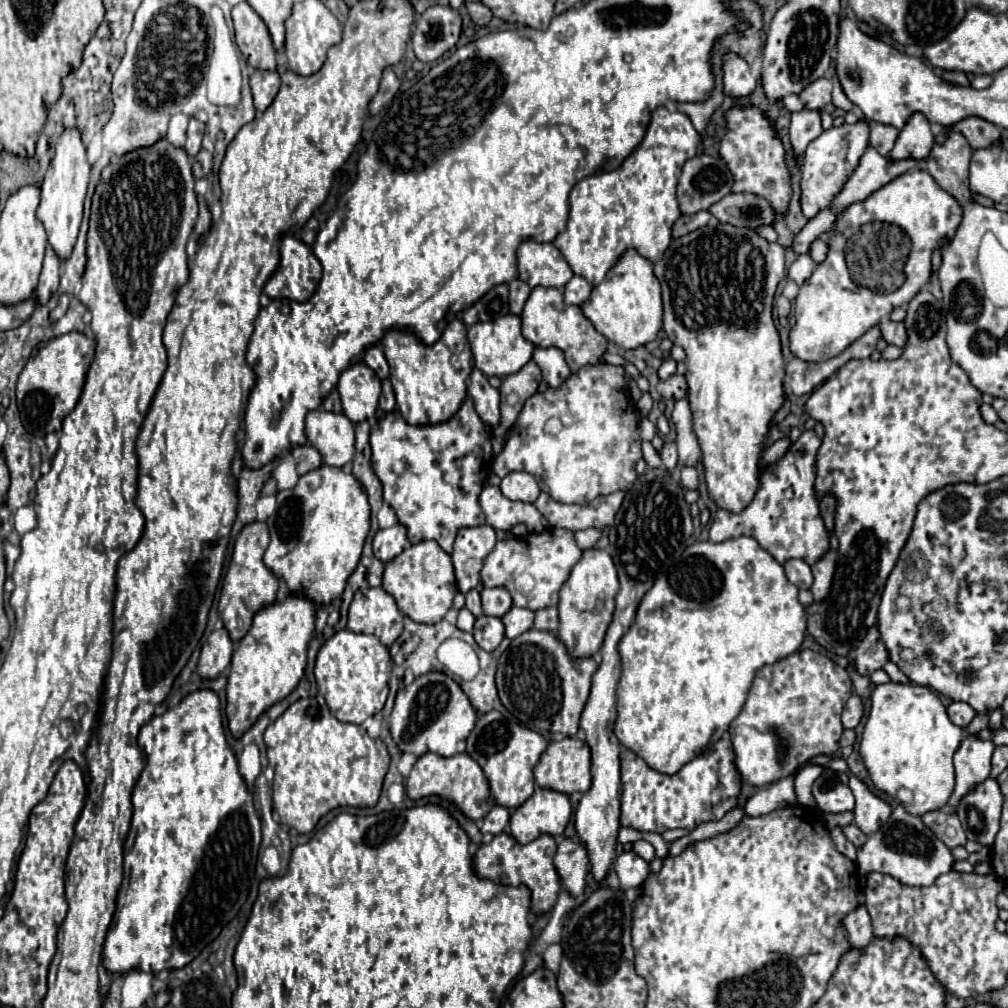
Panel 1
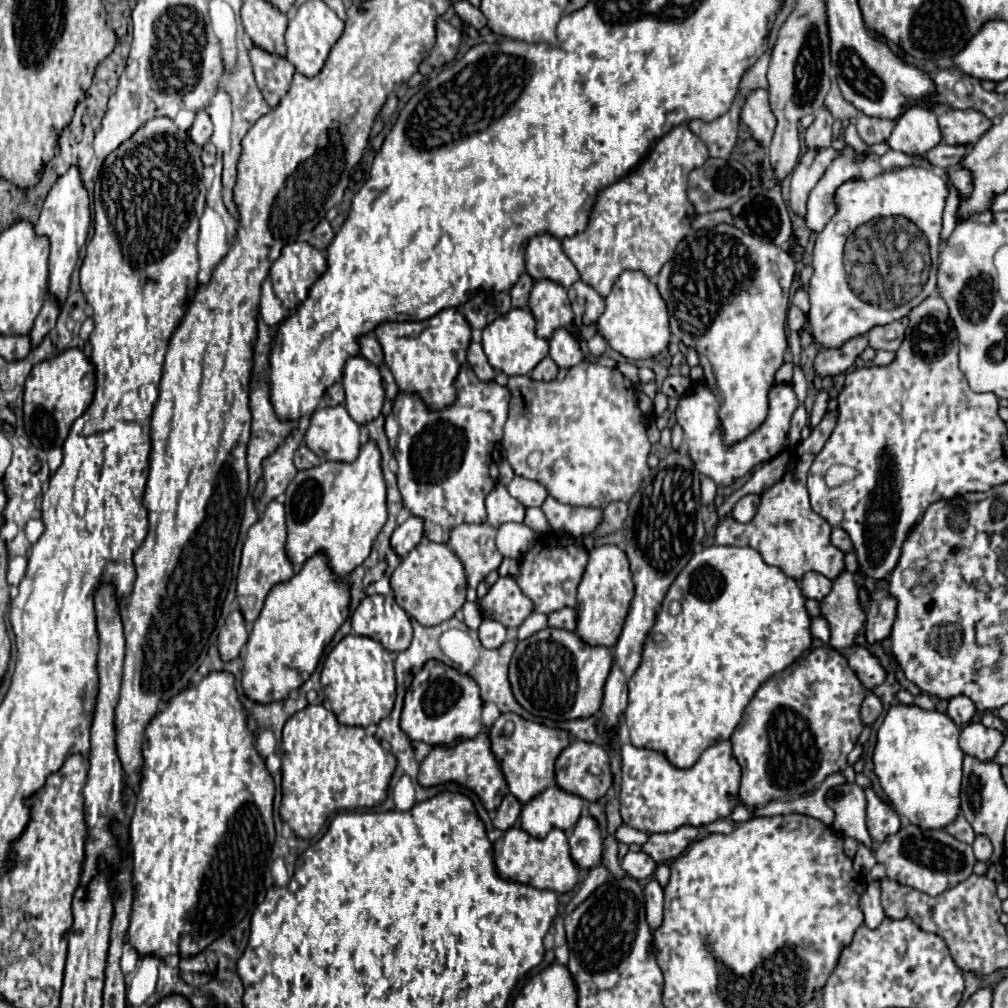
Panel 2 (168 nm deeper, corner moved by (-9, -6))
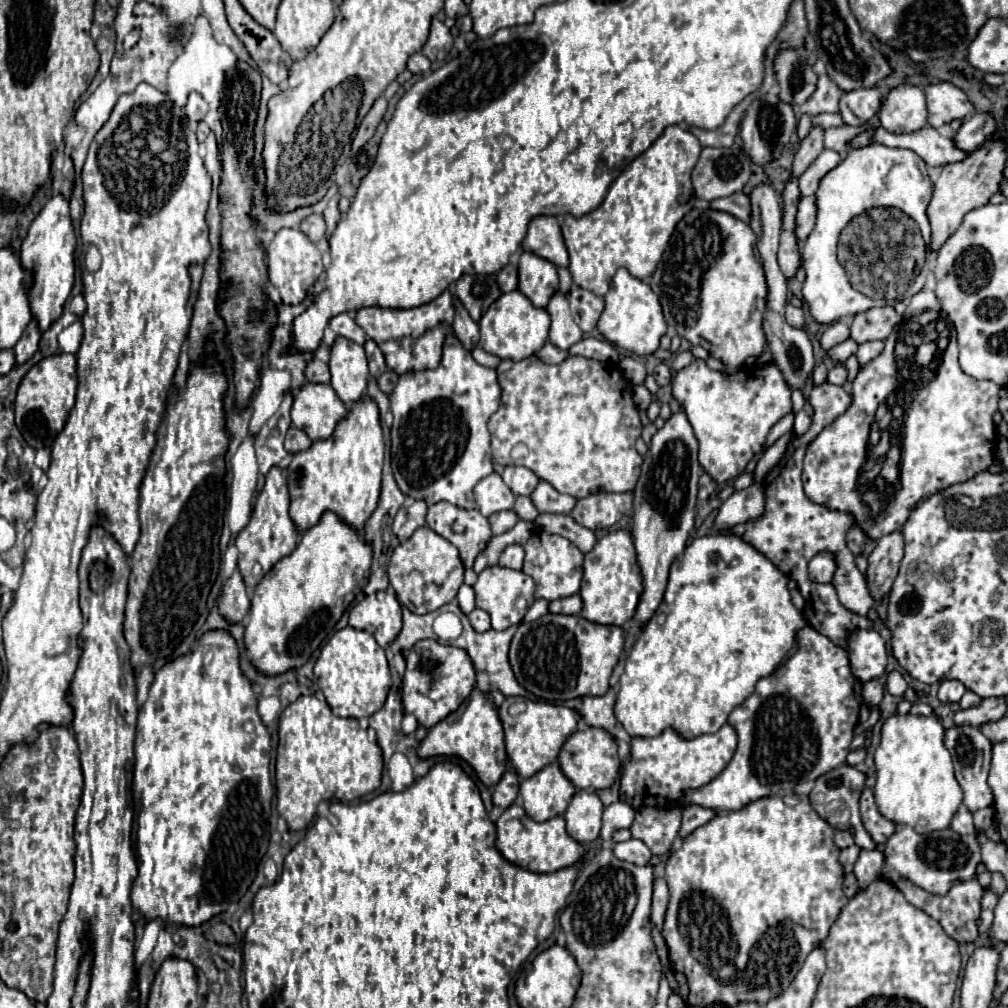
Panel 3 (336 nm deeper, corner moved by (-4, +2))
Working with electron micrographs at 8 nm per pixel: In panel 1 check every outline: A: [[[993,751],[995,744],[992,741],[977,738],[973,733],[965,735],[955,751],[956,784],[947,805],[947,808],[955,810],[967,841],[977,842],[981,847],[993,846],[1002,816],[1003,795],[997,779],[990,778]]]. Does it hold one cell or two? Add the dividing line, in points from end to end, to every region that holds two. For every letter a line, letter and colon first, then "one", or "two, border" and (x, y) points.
A: two, border (989, 778), (987, 777), (973, 790), (965, 794), (953, 808)

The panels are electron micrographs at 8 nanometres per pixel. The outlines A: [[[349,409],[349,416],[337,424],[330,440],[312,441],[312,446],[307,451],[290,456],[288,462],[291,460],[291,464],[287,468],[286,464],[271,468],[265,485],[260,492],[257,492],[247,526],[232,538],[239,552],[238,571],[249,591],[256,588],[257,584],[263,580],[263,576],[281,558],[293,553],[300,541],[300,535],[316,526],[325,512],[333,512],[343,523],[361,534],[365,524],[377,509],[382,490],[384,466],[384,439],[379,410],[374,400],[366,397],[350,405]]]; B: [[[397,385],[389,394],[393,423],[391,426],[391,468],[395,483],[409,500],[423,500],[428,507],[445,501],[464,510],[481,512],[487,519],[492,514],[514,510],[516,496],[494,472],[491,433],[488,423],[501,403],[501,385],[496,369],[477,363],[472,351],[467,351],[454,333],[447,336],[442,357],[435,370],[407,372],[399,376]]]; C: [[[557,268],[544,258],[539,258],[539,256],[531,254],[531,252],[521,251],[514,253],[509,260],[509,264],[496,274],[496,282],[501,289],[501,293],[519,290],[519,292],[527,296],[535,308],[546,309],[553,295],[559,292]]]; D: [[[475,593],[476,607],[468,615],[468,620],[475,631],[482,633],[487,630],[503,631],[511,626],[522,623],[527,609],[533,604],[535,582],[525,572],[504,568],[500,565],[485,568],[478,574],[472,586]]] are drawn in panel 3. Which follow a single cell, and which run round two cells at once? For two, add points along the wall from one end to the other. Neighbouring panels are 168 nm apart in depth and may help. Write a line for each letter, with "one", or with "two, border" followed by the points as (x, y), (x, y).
A: two, border (283, 466), (281, 474), (284, 477), (289, 496), (288, 514), (294, 528), (300, 534)
B: two, border (493, 471), (483, 477), (473, 488), (477, 509)
C: two, border (519, 253), (517, 265), (518, 289)
D: two, border (475, 607), (480, 607), (488, 615), (492, 628)

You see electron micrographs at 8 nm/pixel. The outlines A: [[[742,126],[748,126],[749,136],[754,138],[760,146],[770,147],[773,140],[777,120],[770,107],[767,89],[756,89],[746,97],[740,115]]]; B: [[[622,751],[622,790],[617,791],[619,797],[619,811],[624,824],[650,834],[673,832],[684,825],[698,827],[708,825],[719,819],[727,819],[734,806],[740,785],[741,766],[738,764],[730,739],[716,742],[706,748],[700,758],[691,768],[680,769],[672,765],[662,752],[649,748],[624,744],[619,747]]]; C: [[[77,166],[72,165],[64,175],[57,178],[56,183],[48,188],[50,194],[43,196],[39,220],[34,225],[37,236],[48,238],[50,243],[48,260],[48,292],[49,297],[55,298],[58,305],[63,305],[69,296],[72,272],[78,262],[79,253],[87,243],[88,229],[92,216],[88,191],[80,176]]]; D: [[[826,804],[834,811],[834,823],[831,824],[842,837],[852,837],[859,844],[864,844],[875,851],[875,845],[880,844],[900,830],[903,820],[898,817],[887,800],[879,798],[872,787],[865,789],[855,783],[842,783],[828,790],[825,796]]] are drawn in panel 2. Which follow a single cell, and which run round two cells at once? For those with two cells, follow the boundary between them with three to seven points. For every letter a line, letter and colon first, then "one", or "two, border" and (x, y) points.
A: one
B: one
C: one
D: two, border (865, 789), (865, 824), (875, 844)

